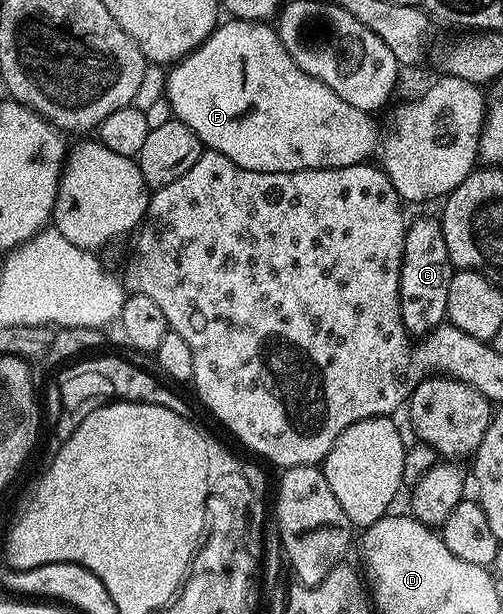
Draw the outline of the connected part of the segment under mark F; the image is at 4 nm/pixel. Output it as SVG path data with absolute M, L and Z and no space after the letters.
M224 20L197 50L171 67L168 102L175 121L186 124L207 149L234 160L238 168L285 174L295 170L333 170L359 166L380 146L380 130L369 111L346 104L322 80L302 72L286 52L279 33L271 25L246 20Z

